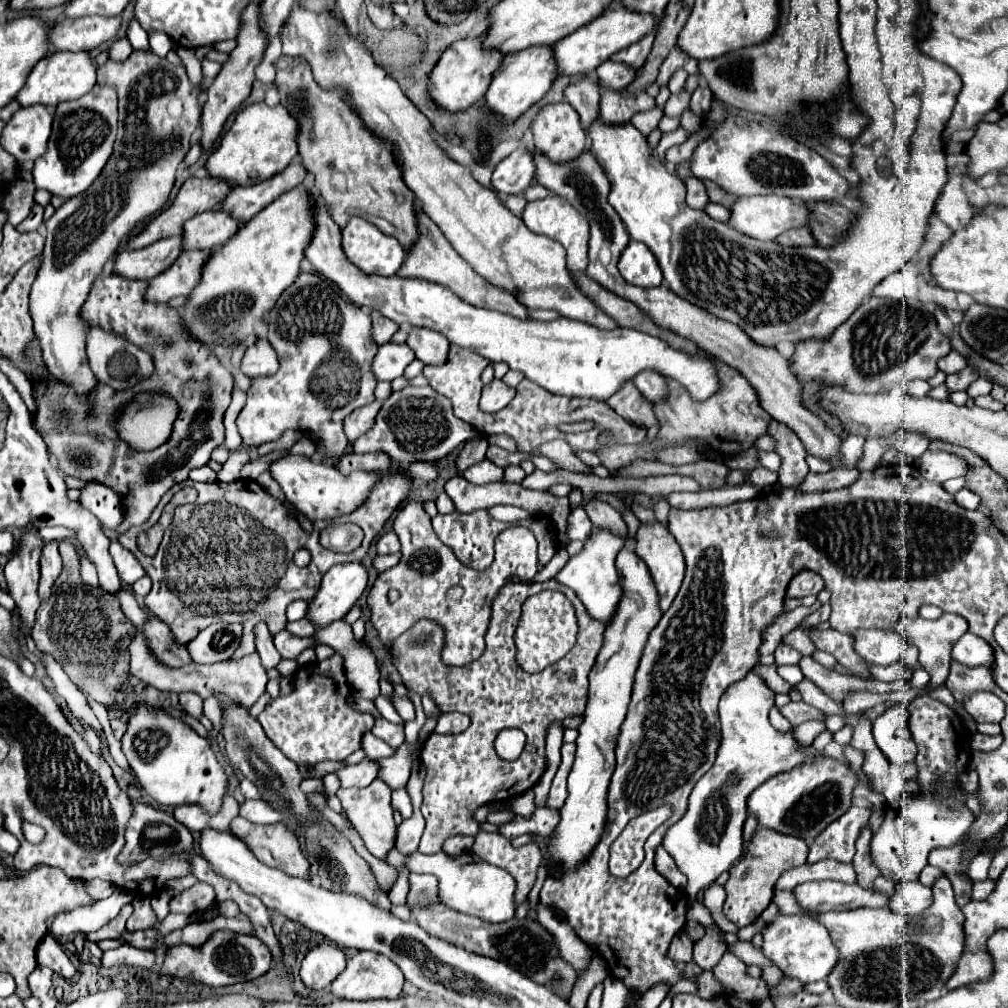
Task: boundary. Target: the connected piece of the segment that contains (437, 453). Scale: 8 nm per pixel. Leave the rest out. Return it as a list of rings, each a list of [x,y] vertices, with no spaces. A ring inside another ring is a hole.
[[[404,387],[394,391],[382,405],[374,427],[350,443],[354,453],[382,451],[394,463],[414,461],[436,461],[452,453],[460,443],[474,437],[476,431],[466,421],[460,421],[452,413],[452,405],[446,397],[436,393],[432,387]]]

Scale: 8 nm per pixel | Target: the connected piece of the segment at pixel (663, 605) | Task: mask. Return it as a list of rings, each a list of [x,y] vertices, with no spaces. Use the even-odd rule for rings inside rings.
[[[652,523],[652,525],[640,525],[640,529],[636,533],[636,553],[648,565],[648,571],[652,573],[652,581],[654,581],[654,587],[660,597],[660,609],[662,609],[662,613],[666,613],[684,579],[686,565],[684,565],[682,549],[678,547],[676,539],[670,535],[670,531],[662,523]]]

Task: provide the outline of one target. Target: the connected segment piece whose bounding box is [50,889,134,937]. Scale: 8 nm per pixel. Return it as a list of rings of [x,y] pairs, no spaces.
[[[116,889],[112,897],[96,901],[92,905],[80,905],[74,911],[60,913],[54,919],[50,933],[56,937],[66,937],[73,933],[90,933],[104,927],[118,915],[118,909],[126,903],[132,903],[134,895],[122,889]]]

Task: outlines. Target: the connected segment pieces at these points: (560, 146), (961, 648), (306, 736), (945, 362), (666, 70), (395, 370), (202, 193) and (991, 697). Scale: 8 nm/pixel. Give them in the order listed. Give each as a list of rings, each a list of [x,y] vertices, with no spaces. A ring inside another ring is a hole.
[[[568,103],[542,107],[536,113],[530,131],[536,149],[556,163],[576,159],[586,147],[586,133],[580,125],[578,113],[574,113]]]
[[[970,633],[962,635],[960,641],[956,641],[952,649],[952,659],[970,667],[978,667],[978,665],[994,667],[995,663],[994,649],[990,649],[990,645],[982,637]]]
[[[334,653],[330,659],[304,665],[294,675],[294,689],[286,697],[278,697],[260,715],[268,739],[294,763],[314,765],[318,761],[342,761],[360,749],[362,735],[372,729],[374,717],[350,707],[350,687],[346,683],[344,659]]]
[[[950,351],[946,357],[942,357],[942,361],[938,361],[938,369],[944,373],[958,373],[964,367],[966,367],[966,359],[962,359],[958,351]]]
[[[676,47],[676,49],[672,49],[672,51],[670,51],[670,55],[666,57],[666,61],[662,63],[656,83],[658,83],[660,87],[662,87],[662,85],[668,85],[668,81],[670,81],[672,73],[674,73],[674,71],[678,71],[678,69],[688,69],[688,73],[696,73],[694,61],[692,61],[690,57],[686,57],[686,55]]]
[[[384,343],[378,347],[378,353],[372,363],[372,373],[378,381],[394,381],[402,377],[404,369],[414,359],[414,351],[406,343]]]
[[[190,177],[190,179],[186,179],[184,185],[182,185],[182,189],[180,189],[180,193],[178,193],[178,197],[176,197],[176,201],[174,201],[166,211],[162,211],[158,217],[154,217],[154,219],[148,223],[148,227],[144,227],[144,229],[130,241],[130,247],[132,247],[132,249],[142,249],[142,247],[152,245],[154,241],[164,239],[164,237],[180,235],[180,231],[182,231],[182,227],[184,227],[184,223],[186,223],[188,219],[192,219],[192,217],[198,215],[198,213],[204,213],[204,211],[210,211],[210,209],[222,205],[222,201],[224,201],[224,197],[230,193],[230,189],[232,189],[232,185],[230,185],[228,181],[214,179],[214,177],[206,177],[206,179]]]
[[[972,693],[964,697],[964,709],[978,721],[988,721],[988,723],[1000,723],[1004,717],[1004,703],[994,695],[994,693]]]

